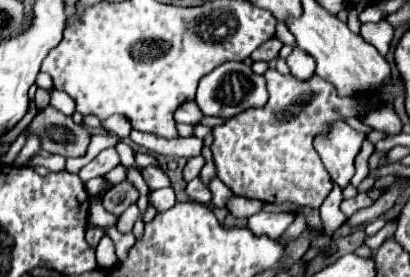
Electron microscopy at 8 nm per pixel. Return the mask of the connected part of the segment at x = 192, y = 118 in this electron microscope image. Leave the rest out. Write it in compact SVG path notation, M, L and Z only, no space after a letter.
M185 102L175 112L175 120L177 122L185 122L185 124L193 124L193 126L199 124L203 118L205 118L205 114L199 112L199 106L195 106L195 102Z

